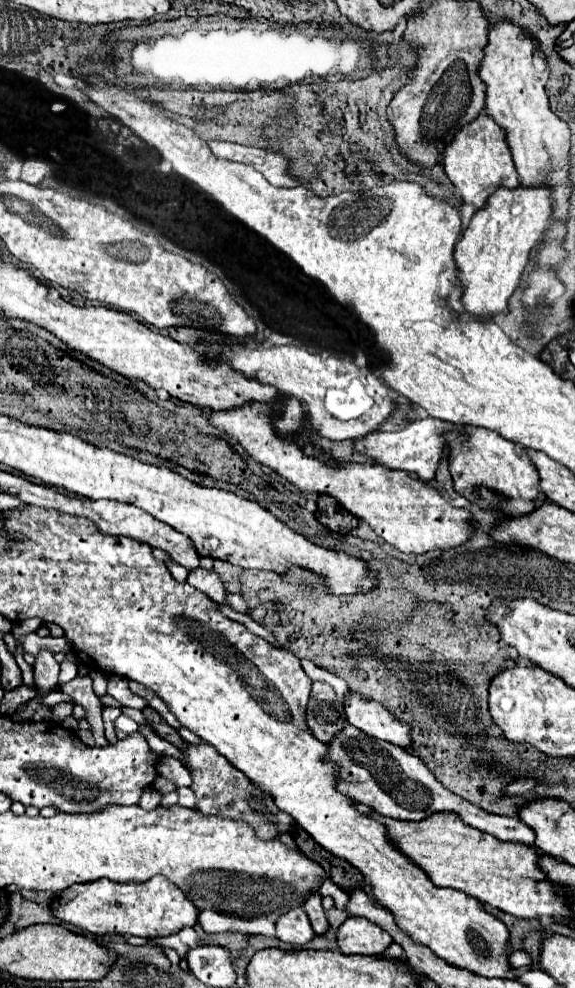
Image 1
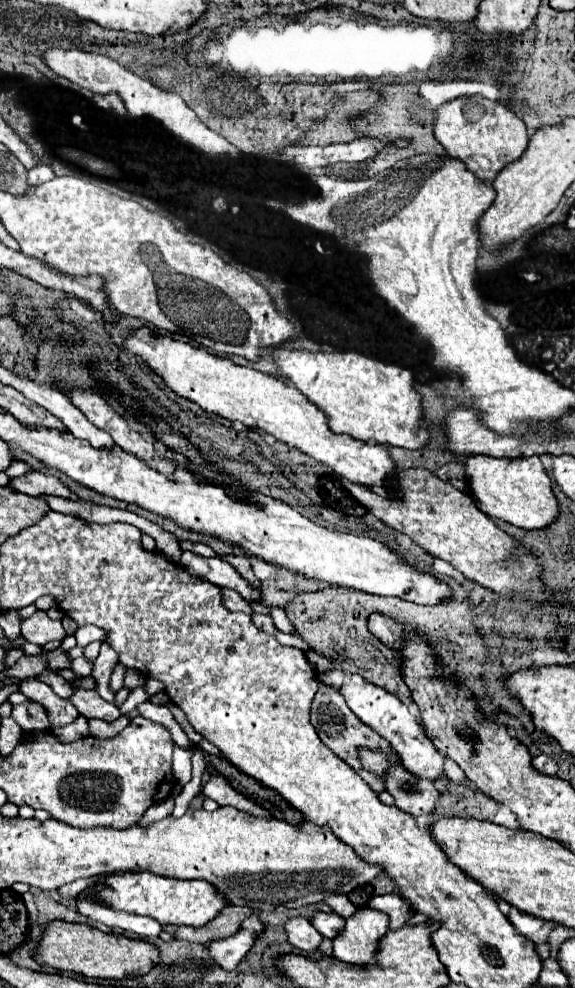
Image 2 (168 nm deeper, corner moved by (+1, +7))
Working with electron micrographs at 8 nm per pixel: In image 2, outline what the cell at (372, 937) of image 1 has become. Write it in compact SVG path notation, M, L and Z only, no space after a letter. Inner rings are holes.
M358 910L352 918L346 920L346 928L342 934L334 938L334 958L346 962L346 964L376 964L376 954L378 954L378 940L388 932L388 916L378 912L378 910Z

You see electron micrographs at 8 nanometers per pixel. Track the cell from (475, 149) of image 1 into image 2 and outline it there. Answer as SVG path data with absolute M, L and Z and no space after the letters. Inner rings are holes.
M462 96L442 104L434 122L434 136L450 156L462 160L470 172L486 182L492 182L506 164L518 160L528 146L526 124L506 104L482 96Z

